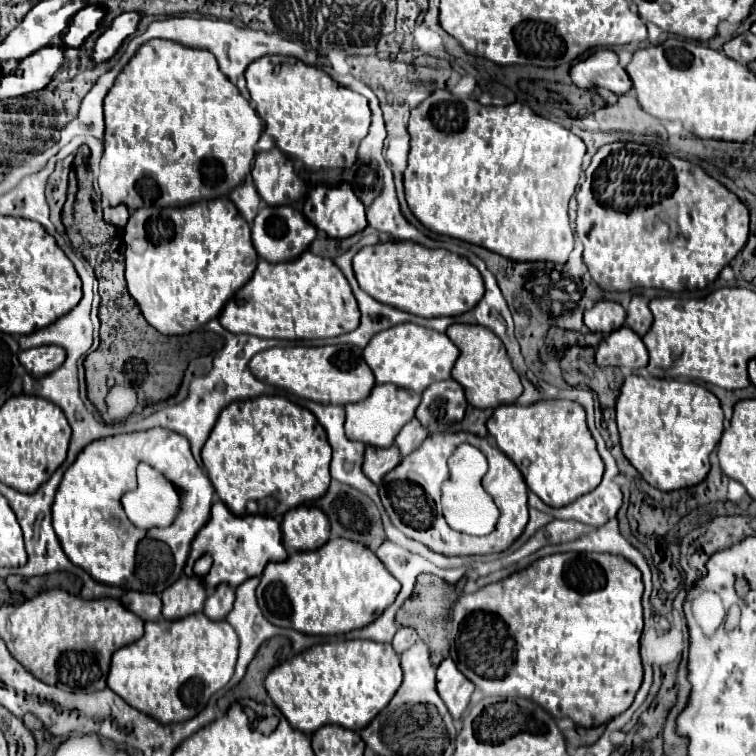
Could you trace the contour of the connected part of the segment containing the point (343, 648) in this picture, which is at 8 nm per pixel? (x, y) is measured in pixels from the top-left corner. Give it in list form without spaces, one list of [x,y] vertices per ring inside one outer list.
[[[354,639],[322,643],[306,649],[306,653],[298,653],[294,659],[274,667],[264,687],[294,729],[314,735],[324,725],[362,731],[390,703],[400,683],[400,657],[390,643]]]

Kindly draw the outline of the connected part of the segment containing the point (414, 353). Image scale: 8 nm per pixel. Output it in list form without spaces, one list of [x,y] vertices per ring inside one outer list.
[[[402,323],[376,333],[364,349],[364,361],[372,369],[376,383],[394,383],[402,389],[412,389],[422,393],[428,385],[436,381],[450,379],[450,371],[458,359],[458,347],[448,339],[448,335],[434,329],[418,327],[414,323]]]

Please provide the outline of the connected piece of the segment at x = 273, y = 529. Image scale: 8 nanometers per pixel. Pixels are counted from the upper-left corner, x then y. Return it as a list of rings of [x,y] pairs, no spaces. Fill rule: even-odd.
[[[222,501],[212,507],[210,521],[200,529],[198,537],[194,539],[194,545],[192,545],[192,551],[188,557],[188,565],[186,565],[188,577],[192,575],[194,561],[200,559],[204,553],[208,553],[212,557],[212,569],[204,577],[204,585],[208,589],[218,587],[220,583],[226,583],[232,589],[236,589],[246,579],[258,577],[270,561],[284,561],[288,557],[286,549],[282,545],[280,525],[274,519],[270,519],[270,517],[238,517],[236,519],[236,515]]]

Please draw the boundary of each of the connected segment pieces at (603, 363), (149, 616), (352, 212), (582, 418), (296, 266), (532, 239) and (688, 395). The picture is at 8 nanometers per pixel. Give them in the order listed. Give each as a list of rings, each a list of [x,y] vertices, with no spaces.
[[[624,325],[602,339],[596,349],[596,363],[600,367],[640,369],[648,365],[648,351],[640,335]]]
[[[126,591],[120,599],[120,603],[136,613],[142,621],[158,621],[162,617],[162,601],[154,593],[138,593],[138,591]]]
[[[348,183],[342,185],[316,185],[310,195],[304,201],[304,213],[306,219],[318,229],[324,231],[330,239],[346,239],[352,237],[354,233],[362,231],[366,227],[366,215],[364,215],[364,205],[362,201],[354,195]]]
[[[540,401],[528,407],[522,405],[500,405],[488,419],[488,433],[494,437],[498,449],[510,457],[510,461],[522,471],[524,481],[532,493],[536,493],[550,507],[566,507],[578,497],[590,493],[600,485],[604,463],[596,451],[596,441],[586,427],[586,413],[578,403],[572,401]]]
[[[306,251],[288,263],[260,261],[252,279],[226,303],[218,321],[232,333],[308,341],[354,331],[360,325],[360,311],[346,277],[334,261]]]
[[[438,89],[410,113],[410,155],[404,171],[406,201],[414,217],[434,233],[450,235],[480,245],[512,261],[566,263],[574,249],[574,233],[568,221],[568,201],[582,173],[586,145],[562,125],[536,115],[528,105],[486,107],[478,101],[454,99]]]
[[[636,375],[624,379],[620,397],[616,401],[616,421],[624,457],[636,467],[642,479],[646,479],[652,487],[660,491],[678,491],[684,487],[698,485],[710,471],[708,457],[718,445],[724,429],[724,413],[720,409],[720,401],[708,389],[696,383],[668,381],[656,377],[644,379]]]

